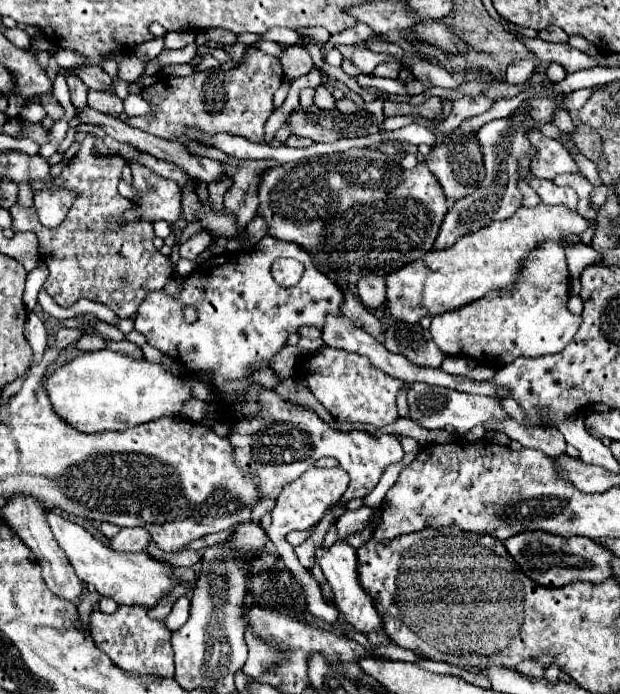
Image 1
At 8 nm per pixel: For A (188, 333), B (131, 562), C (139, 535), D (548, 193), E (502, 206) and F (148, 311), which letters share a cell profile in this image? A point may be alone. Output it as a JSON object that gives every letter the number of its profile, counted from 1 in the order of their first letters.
{"A":1,"B":2,"C":3,"D":4,"E":5,"F":1}

